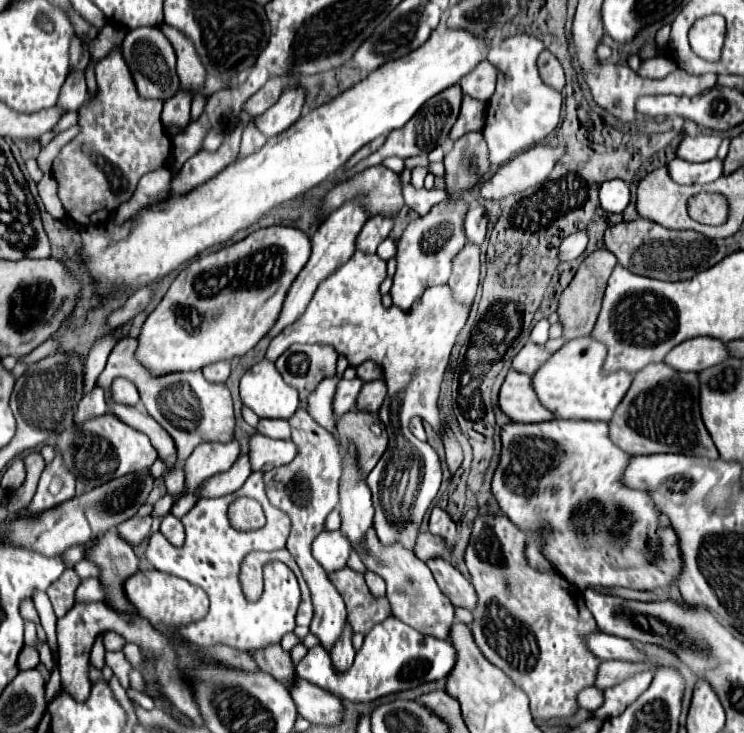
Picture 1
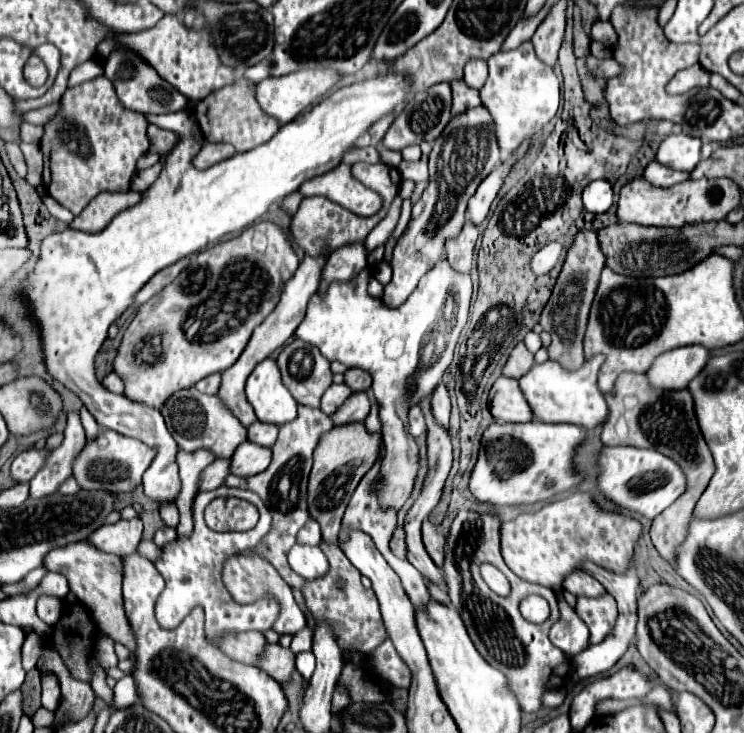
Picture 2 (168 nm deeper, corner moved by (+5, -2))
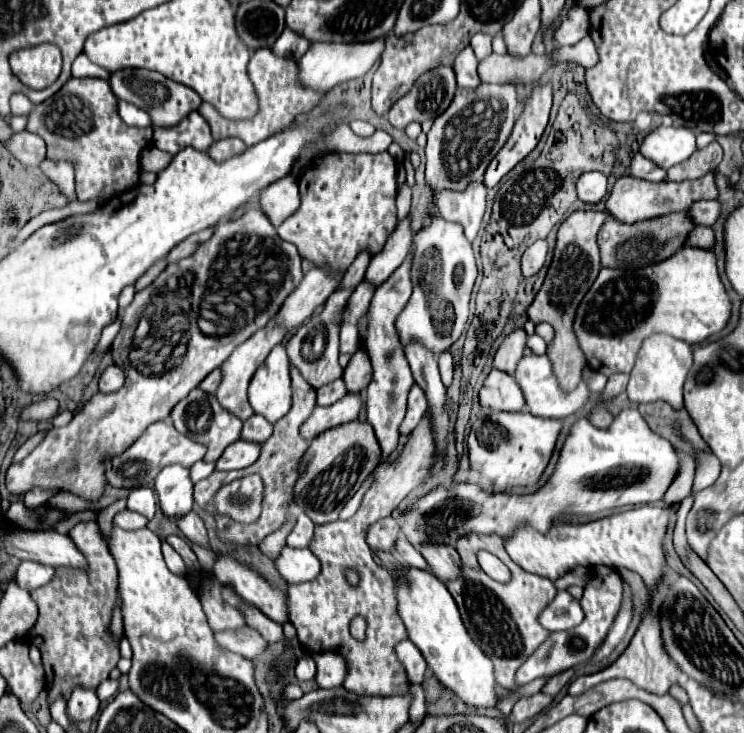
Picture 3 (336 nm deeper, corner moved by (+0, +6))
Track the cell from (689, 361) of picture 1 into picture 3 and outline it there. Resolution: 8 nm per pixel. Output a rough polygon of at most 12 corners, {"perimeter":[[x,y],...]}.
{"perimeter":[[647,337],[627,385],[633,403],[683,409],[693,349]]}

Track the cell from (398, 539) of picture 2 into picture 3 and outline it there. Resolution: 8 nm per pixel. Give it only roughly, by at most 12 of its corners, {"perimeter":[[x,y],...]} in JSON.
{"perimeter":[[393,517],[375,521],[367,529],[373,551],[395,549],[399,525]]}

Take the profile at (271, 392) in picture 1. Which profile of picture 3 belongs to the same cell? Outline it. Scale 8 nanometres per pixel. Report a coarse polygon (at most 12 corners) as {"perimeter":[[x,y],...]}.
{"perimeter":[[285,345],[249,383],[255,413],[275,423],[291,407]]}

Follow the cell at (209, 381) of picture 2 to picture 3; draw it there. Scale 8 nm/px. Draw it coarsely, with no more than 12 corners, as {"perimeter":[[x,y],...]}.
{"perimeter":[[215,369],[199,383],[205,393],[215,393],[221,371]]}

